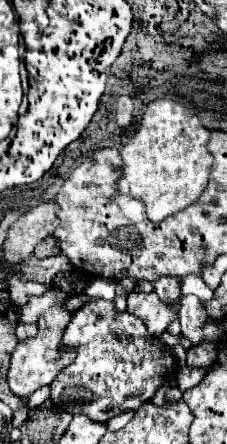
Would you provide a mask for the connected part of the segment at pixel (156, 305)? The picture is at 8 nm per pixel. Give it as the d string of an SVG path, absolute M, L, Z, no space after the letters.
M130 291L126 299L128 299L126 313L140 317L148 327L148 331L156 337L160 337L168 329L168 325L174 319L178 319L178 303L174 307L168 307L156 297L156 293Z

